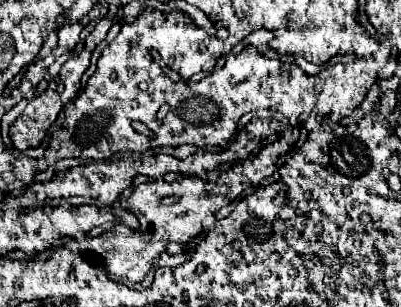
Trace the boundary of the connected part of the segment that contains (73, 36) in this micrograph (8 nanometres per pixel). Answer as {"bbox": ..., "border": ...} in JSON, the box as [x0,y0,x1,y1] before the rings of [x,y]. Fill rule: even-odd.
{"bbox":[52,22,84,57],"border":[[[79,22],[73,24],[71,28],[66,29],[66,31],[55,32],[58,38],[58,44],[52,51],[54,57],[61,56],[66,53],[70,53],[76,44],[80,41],[80,33],[84,28],[84,23]]]}

